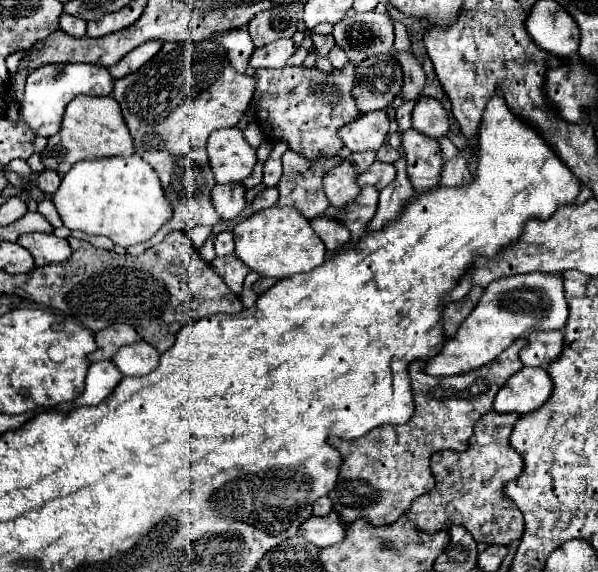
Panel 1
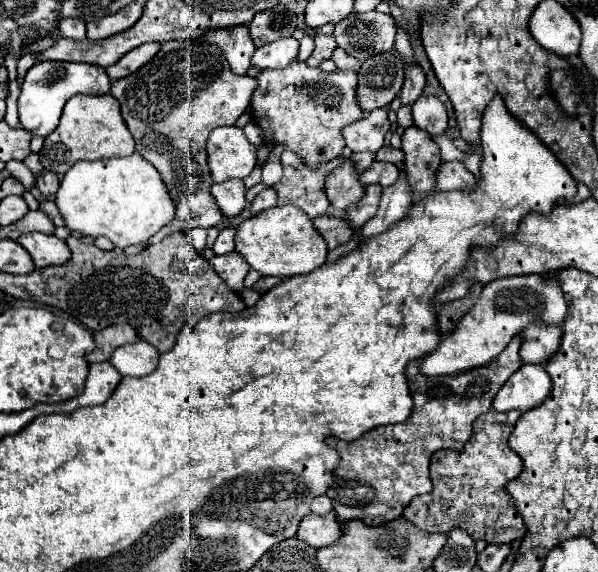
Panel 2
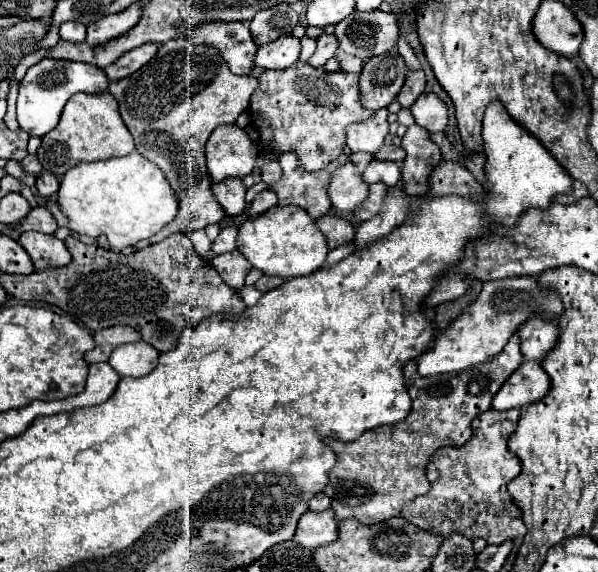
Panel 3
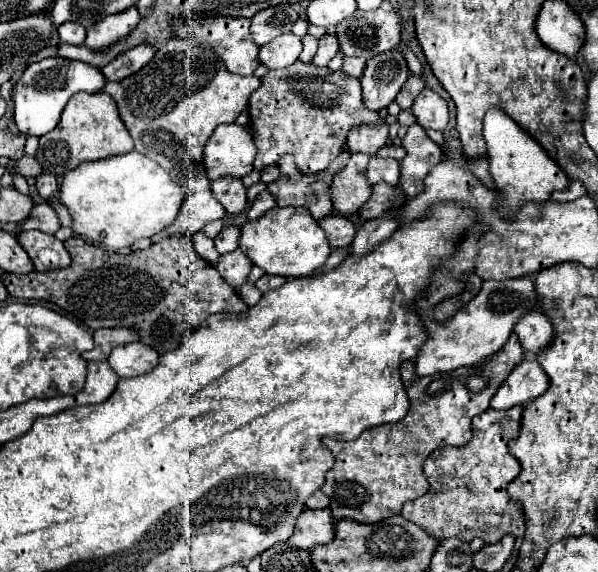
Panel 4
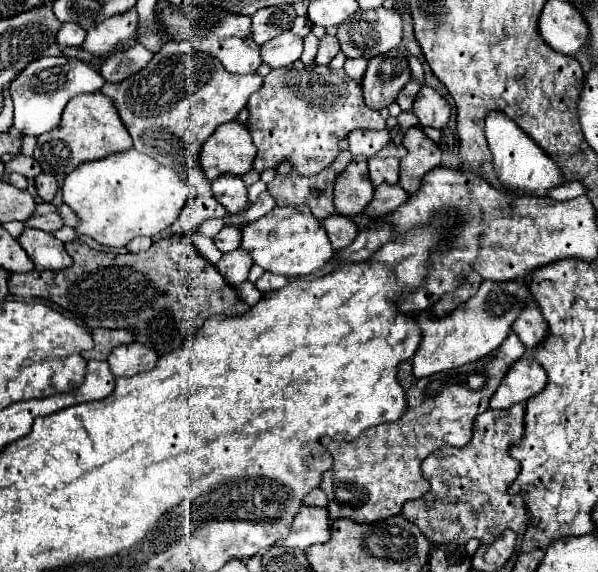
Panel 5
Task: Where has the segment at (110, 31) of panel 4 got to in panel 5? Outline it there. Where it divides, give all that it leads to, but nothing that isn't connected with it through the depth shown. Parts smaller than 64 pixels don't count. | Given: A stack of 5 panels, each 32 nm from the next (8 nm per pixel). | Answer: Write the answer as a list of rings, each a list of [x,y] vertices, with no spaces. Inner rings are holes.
[[[130,8],[130,12],[124,12],[122,16],[110,16],[102,24],[90,28],[82,48],[94,56],[104,58],[118,46],[124,48],[132,46],[136,28],[138,28],[138,14],[134,12],[134,8]]]

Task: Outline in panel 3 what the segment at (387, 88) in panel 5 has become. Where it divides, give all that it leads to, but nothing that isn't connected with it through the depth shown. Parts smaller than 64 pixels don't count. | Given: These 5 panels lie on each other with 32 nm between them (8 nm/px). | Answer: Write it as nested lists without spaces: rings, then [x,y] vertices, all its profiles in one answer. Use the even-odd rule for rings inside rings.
[[[386,52],[364,62],[360,72],[360,102],[368,110],[386,108],[400,92],[406,64],[398,52]]]

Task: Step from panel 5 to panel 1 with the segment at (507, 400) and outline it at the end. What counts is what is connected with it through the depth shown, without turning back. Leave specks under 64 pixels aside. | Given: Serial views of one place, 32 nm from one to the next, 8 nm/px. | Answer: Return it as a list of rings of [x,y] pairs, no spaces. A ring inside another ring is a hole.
[[[522,368],[500,388],[494,410],[498,414],[516,412],[520,416],[538,410],[552,394],[552,380],[546,370]]]

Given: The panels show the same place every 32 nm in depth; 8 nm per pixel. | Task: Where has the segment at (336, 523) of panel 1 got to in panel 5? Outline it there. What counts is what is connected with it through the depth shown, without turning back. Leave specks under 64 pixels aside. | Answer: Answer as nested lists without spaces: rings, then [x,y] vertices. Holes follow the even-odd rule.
[[[302,506],[294,524],[290,528],[290,536],[280,540],[278,544],[286,544],[286,548],[306,550],[314,544],[324,544],[330,540],[332,520],[326,508],[306,508]]]

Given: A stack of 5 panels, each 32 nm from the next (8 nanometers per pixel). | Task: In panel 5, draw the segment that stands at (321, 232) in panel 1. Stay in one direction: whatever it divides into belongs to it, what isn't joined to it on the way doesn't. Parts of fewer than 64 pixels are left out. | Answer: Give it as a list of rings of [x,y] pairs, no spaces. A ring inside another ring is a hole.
[[[342,214],[328,216],[326,220],[320,220],[320,224],[326,228],[334,250],[342,250],[342,248],[350,246],[354,242],[354,236],[358,234],[356,224],[348,216],[342,216]]]

